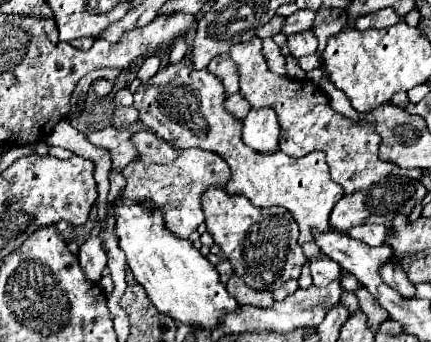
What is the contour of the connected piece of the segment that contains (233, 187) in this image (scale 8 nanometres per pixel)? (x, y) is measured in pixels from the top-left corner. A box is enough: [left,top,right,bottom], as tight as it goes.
[133,61,343,259]

